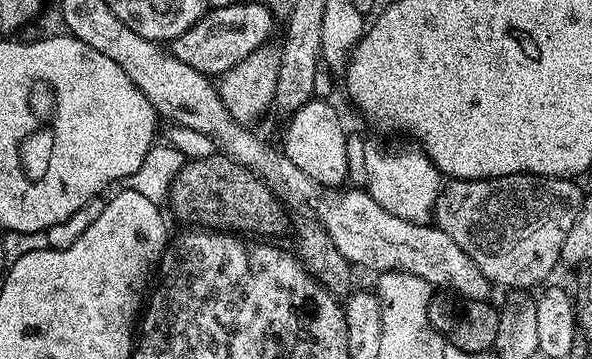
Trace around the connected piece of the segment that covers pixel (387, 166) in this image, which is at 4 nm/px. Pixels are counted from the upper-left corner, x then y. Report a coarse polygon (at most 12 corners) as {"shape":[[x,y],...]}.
{"shape":[[426,152],[371,156],[365,190],[414,224],[432,219],[445,180]]}

